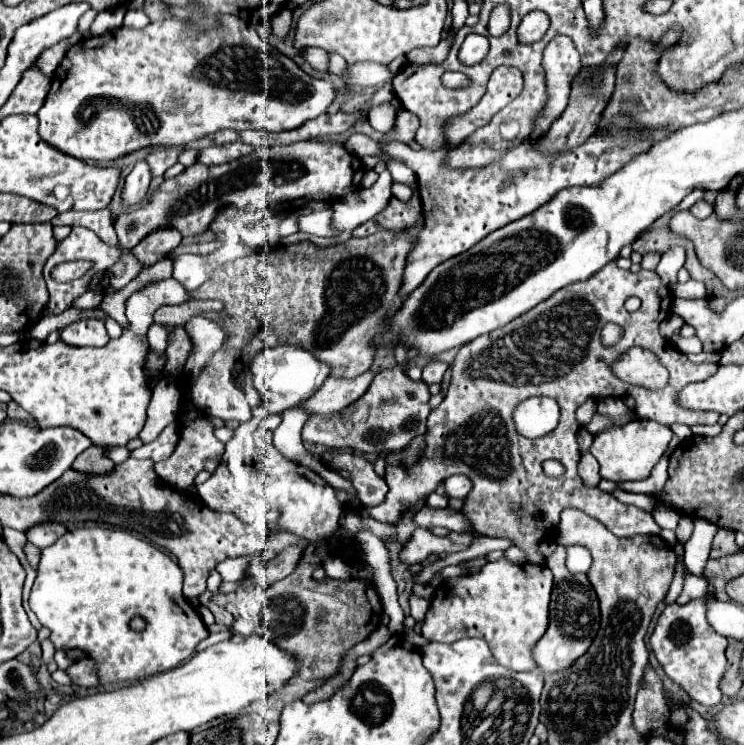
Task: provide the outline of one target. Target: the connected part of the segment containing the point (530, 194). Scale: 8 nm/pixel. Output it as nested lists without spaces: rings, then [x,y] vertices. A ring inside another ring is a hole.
[[[556,36],[550,42],[550,46],[544,50],[542,66],[546,72],[548,102],[540,112],[540,116],[534,120],[532,136],[528,136],[528,140],[522,140],[516,148],[510,148],[504,158],[496,160],[496,164],[488,164],[484,168],[448,168],[446,158],[450,146],[458,146],[474,130],[488,124],[498,110],[502,110],[522,91],[522,72],[510,66],[500,66],[494,70],[488,82],[488,92],[484,94],[484,98],[476,108],[448,120],[446,124],[448,144],[442,150],[422,148],[416,152],[416,150],[408,150],[408,146],[400,142],[390,142],[380,146],[382,152],[406,162],[408,168],[414,170],[418,178],[422,210],[424,210],[424,226],[418,232],[418,244],[410,252],[406,262],[404,282],[400,288],[402,298],[406,298],[412,290],[416,290],[438,264],[470,250],[474,244],[478,244],[482,238],[502,228],[504,224],[510,224],[522,216],[532,214],[548,200],[552,200],[552,196],[556,196],[556,192],[560,192],[562,188],[598,184],[606,180],[612,172],[618,172],[620,166],[628,164],[632,156],[638,156],[640,152],[648,152],[652,144],[658,144],[660,140],[666,140],[672,134],[670,128],[646,128],[640,122],[636,122],[632,116],[618,114],[610,118],[602,130],[592,134],[588,142],[572,148],[570,152],[556,154],[556,156],[548,156],[540,152],[538,150],[540,140],[544,138],[552,122],[556,122],[564,112],[570,96],[572,78],[578,74],[582,64],[574,42],[568,36]]]

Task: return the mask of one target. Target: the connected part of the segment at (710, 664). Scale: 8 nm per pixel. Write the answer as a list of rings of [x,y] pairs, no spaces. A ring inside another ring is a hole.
[[[708,580],[708,590],[701,598],[690,600],[688,604],[670,604],[662,610],[656,630],[650,636],[650,648],[662,664],[666,676],[686,690],[692,700],[704,706],[716,706],[722,700],[722,692],[718,688],[722,674],[726,672],[726,656],[724,650],[728,640],[712,630],[706,617],[706,601],[715,596],[714,587]]]

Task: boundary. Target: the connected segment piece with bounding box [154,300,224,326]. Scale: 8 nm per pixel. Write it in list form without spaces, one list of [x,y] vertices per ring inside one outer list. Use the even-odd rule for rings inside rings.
[[[186,300],[176,306],[160,306],[154,312],[154,322],[160,326],[176,326],[186,324],[186,320],[194,318],[202,310],[222,310],[224,304],[220,300]]]

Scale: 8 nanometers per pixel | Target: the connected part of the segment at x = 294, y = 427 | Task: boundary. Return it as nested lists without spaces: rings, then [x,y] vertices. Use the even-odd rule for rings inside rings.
[[[293,408],[282,412],[281,418],[280,426],[273,432],[273,444],[275,448],[290,460],[298,460],[298,458],[300,458],[300,462],[302,462],[303,465],[314,468],[314,472],[318,472],[328,484],[332,484],[332,486],[336,486],[336,488],[342,488],[342,490],[348,490],[350,494],[356,496],[356,490],[354,490],[354,486],[352,486],[350,482],[346,482],[346,480],[340,478],[338,474],[326,470],[326,468],[304,448],[301,431],[306,420],[309,418],[309,414],[300,408]]]

